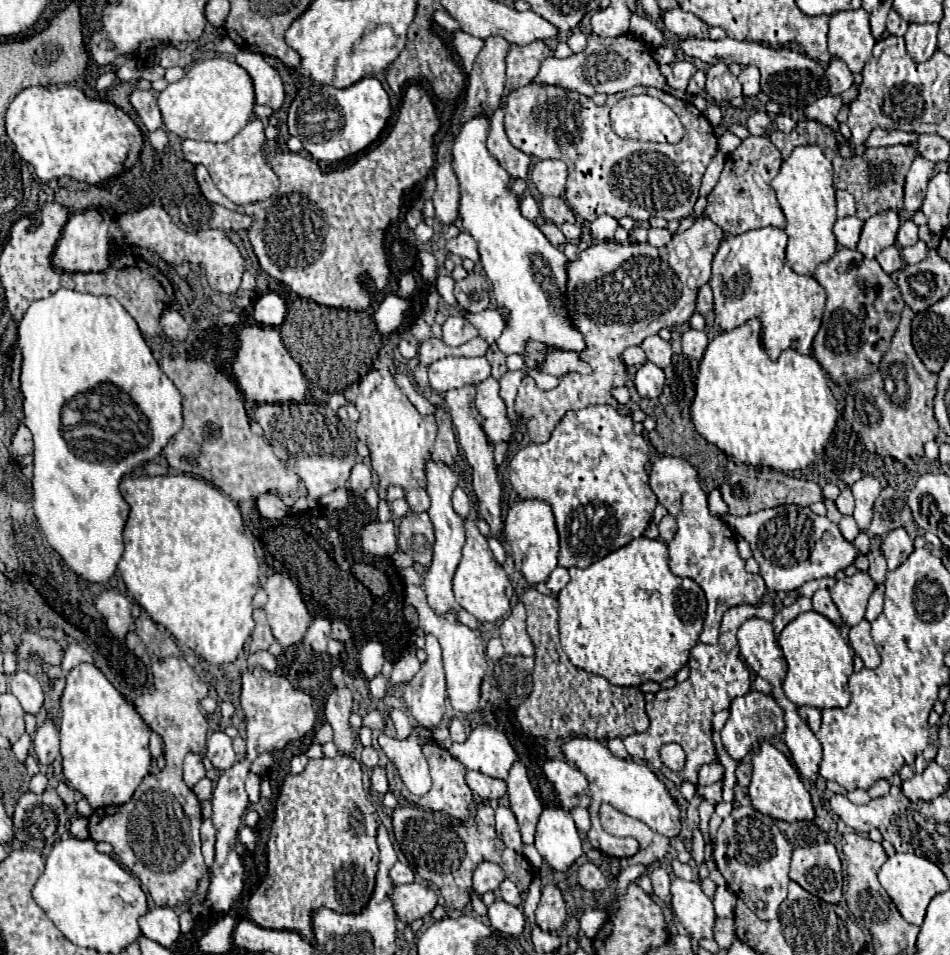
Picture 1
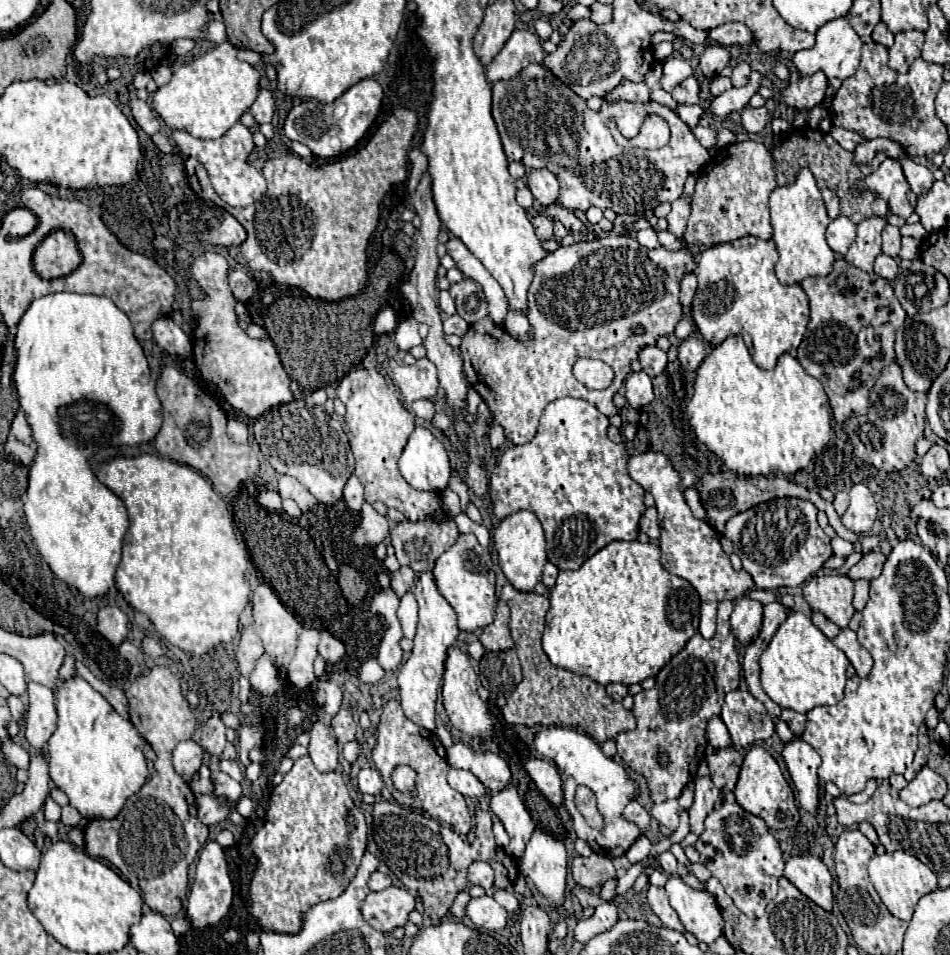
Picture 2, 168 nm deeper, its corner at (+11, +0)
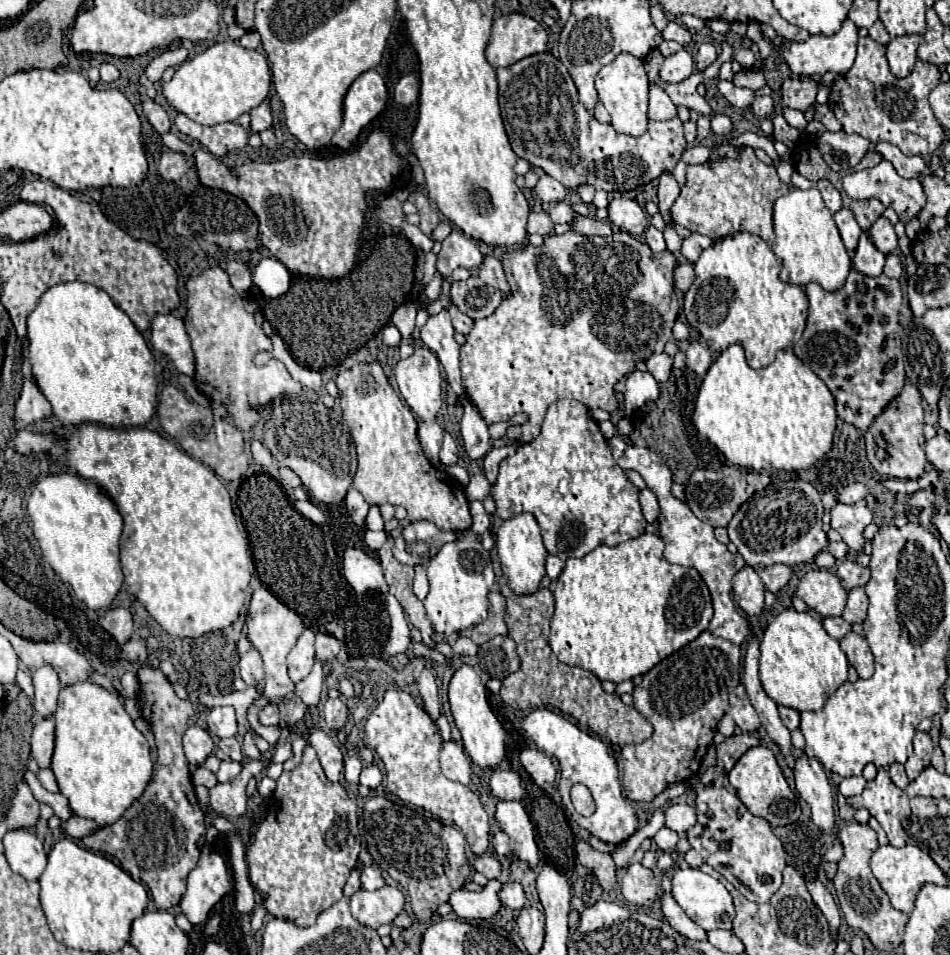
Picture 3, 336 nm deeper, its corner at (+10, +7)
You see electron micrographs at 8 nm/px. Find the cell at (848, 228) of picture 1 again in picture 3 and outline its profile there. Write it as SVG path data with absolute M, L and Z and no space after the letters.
M846 207L840 209L838 213L834 213L834 221L836 221L838 231L840 231L840 235L842 235L844 247L846 247L848 253L852 255L854 249L856 249L856 245L858 245L858 237L860 237L860 233L862 233L860 225L856 223L854 215L850 213L850 209L846 209Z

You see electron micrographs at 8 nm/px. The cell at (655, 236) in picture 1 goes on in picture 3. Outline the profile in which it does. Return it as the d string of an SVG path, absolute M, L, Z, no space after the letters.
M650 225L650 227L646 229L644 237L646 237L646 245L648 245L652 251L664 251L664 249L666 249L666 243L664 243L664 237L662 237L662 231L660 231L660 229L656 229L656 227Z

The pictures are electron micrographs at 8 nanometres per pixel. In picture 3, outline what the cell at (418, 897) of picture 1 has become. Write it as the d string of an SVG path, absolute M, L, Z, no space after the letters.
M384 885L376 891L364 891L352 895L350 909L354 919L358 919L362 925L378 929L384 923L392 923L394 917L404 909L404 893L398 887Z

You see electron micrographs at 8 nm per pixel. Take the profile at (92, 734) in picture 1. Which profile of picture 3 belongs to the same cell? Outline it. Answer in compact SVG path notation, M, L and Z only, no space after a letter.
M76 681L60 691L56 721L56 747L52 771L60 793L68 797L70 809L94 819L100 827L112 825L142 795L152 775L150 747L134 727L118 695L92 681Z

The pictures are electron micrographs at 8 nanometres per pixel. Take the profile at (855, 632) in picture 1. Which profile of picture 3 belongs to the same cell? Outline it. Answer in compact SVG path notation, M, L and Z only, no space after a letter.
M850 631L840 639L840 647L844 649L850 665L858 671L862 679L868 679L874 673L874 655L862 635Z

